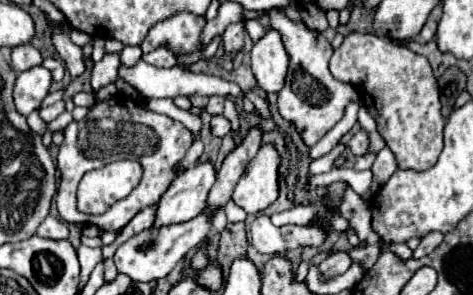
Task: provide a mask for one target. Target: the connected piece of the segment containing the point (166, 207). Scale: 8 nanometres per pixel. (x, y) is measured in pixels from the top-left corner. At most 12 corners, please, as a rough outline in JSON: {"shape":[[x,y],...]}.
{"shape":[[211,162],[179,174],[157,204],[153,228],[203,212]]}

